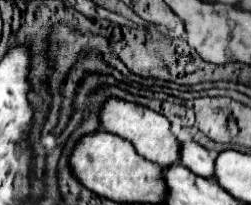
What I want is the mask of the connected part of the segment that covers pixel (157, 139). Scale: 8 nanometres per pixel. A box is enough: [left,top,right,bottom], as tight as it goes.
[98,97,178,167]

